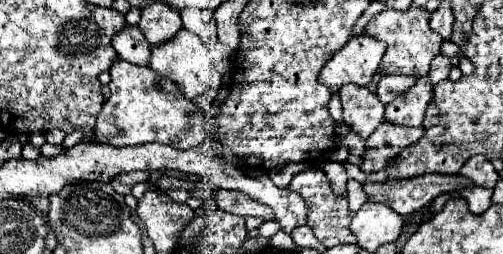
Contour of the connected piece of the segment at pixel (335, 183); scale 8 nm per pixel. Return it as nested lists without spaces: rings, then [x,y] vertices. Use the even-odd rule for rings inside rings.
[[[326,162],[322,166],[324,174],[328,176],[330,184],[332,184],[332,190],[336,196],[348,196],[348,188],[346,188],[346,182],[348,182],[348,176],[346,176],[346,170],[340,162]]]

